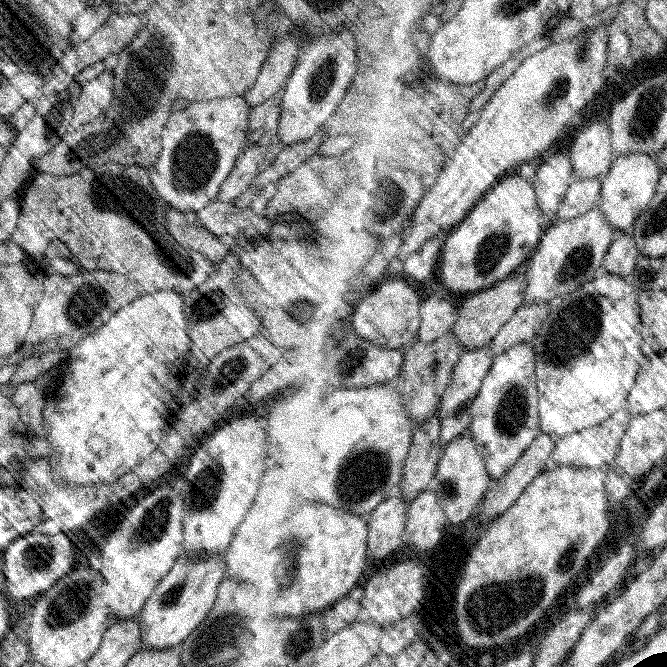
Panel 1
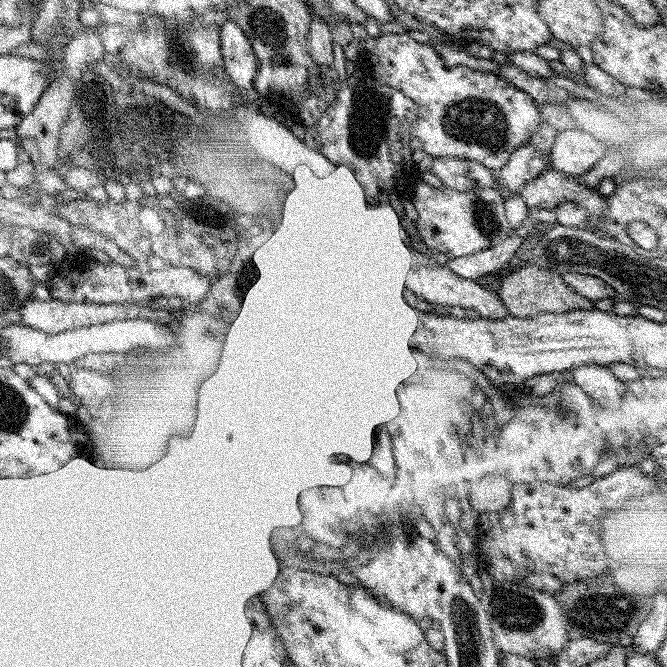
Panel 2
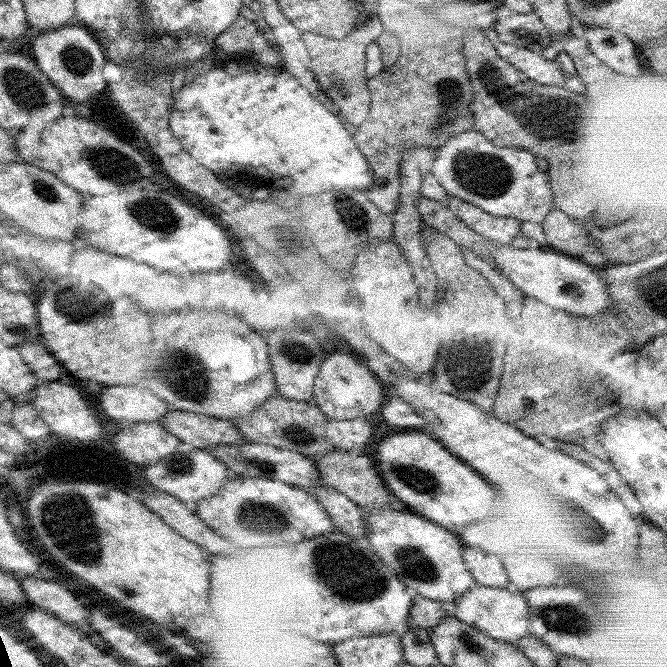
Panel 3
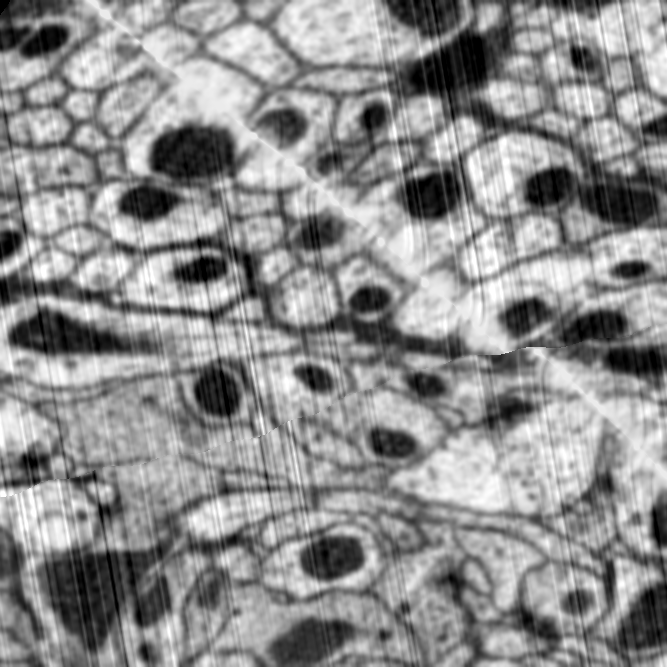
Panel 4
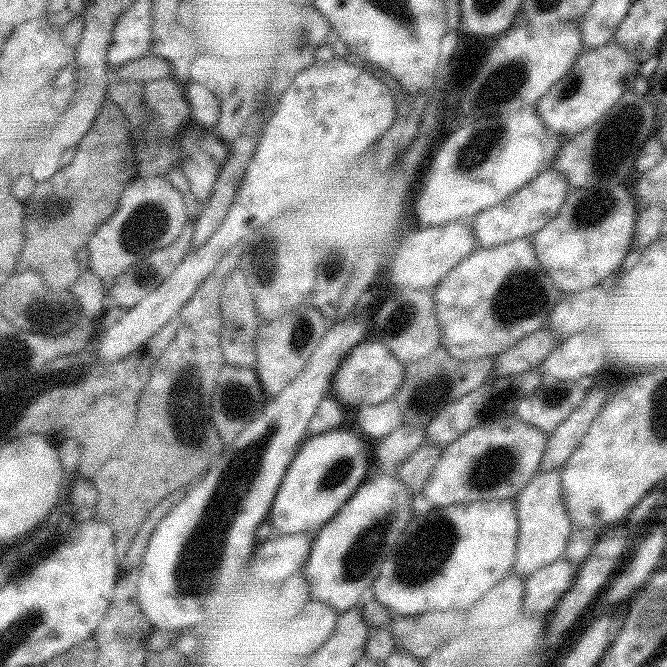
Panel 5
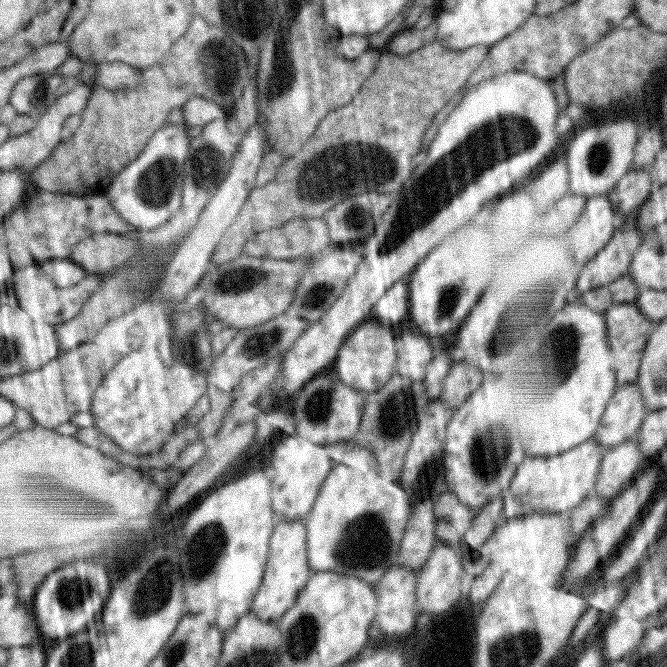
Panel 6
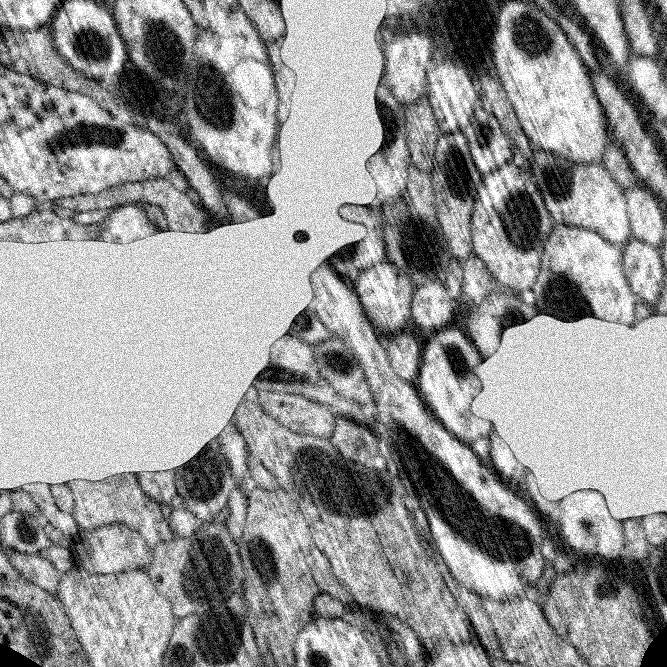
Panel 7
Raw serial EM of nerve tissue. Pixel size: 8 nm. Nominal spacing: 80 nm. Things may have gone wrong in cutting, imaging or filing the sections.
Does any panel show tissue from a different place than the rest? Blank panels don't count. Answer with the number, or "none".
2

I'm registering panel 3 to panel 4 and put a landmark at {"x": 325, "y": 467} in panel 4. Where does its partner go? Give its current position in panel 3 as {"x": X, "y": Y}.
{"x": 424, "y": 247}

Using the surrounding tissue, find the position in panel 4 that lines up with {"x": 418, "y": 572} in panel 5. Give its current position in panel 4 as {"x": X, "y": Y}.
{"x": 178, "y": 142}

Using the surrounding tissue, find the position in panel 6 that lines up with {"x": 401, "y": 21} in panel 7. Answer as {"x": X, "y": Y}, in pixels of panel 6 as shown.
{"x": 378, "y": 661}

